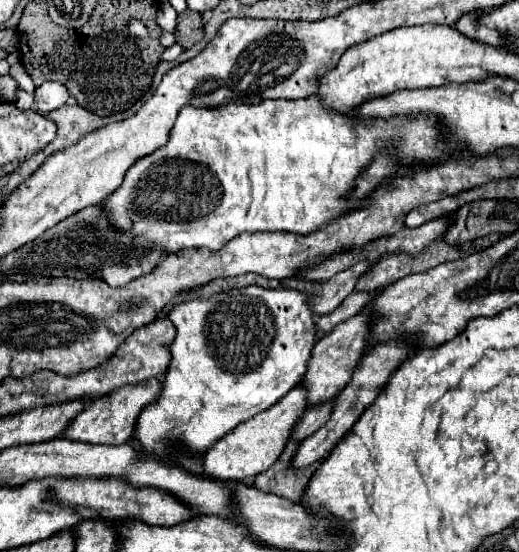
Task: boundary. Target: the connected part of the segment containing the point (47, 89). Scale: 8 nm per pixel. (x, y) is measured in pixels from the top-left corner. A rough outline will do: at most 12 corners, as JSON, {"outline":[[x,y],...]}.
{"outline":[[59,82],[35,90],[35,106],[47,114],[61,108],[69,92]]}

